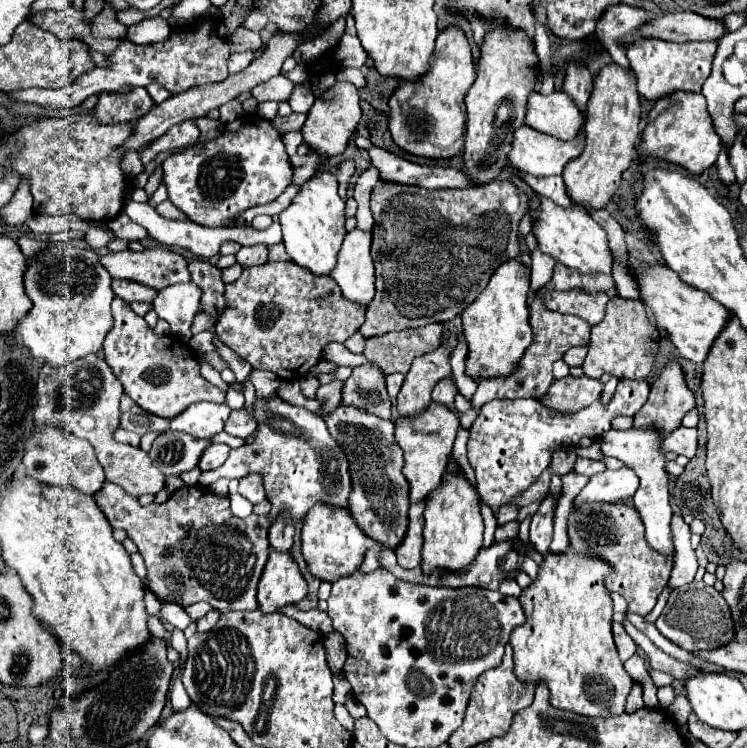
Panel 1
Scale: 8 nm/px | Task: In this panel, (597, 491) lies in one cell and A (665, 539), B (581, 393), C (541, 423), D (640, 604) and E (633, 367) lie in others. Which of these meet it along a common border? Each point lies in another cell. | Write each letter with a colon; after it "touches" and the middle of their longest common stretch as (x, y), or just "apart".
A: touches (638, 480)
B: apart
C: apart
D: touches (601, 503)
E: apart

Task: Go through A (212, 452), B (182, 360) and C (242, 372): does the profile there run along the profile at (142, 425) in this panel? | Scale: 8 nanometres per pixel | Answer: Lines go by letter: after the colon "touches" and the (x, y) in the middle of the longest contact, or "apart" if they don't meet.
A: apart
B: touches (151, 412)
C: apart

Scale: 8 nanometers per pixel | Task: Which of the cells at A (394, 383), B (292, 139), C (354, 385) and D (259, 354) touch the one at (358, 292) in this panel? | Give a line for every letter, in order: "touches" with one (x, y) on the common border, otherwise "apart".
A: apart
B: apart
C: apart
D: touches (343, 296)

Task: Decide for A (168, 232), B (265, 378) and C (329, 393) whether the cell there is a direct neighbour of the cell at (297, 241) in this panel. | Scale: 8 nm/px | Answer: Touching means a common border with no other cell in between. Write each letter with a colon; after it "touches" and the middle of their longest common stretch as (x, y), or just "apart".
A: touches (281, 230)
B: apart
C: apart

